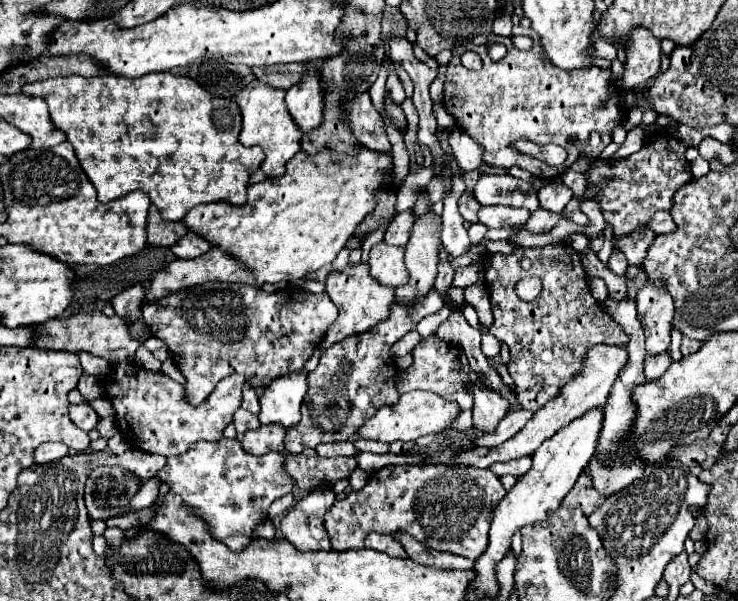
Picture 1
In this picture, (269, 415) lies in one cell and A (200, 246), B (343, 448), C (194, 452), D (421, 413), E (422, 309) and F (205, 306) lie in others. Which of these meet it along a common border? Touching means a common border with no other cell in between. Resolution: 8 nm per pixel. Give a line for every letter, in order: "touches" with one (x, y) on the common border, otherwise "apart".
A: apart
B: apart
C: apart
D: apart
E: touches (301, 403)
F: touches (283, 374)

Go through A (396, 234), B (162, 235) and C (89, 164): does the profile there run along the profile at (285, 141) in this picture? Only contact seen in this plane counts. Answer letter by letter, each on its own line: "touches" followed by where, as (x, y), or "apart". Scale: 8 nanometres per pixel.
A: apart
B: apart
C: touches (240, 132)

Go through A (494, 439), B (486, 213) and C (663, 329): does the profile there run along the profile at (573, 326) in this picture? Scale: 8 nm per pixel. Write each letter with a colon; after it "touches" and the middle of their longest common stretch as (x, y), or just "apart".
A: touches (526, 409)
B: apart
C: apart

